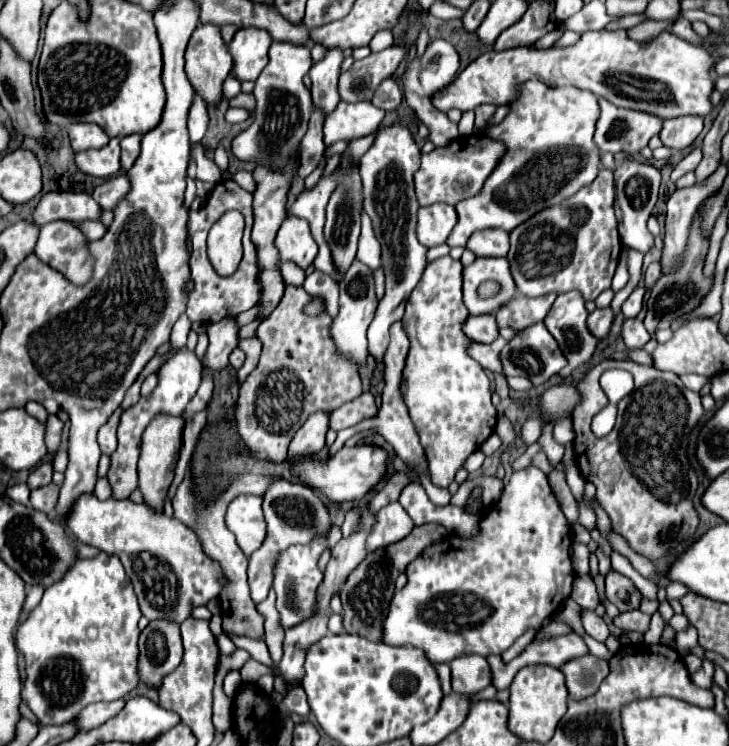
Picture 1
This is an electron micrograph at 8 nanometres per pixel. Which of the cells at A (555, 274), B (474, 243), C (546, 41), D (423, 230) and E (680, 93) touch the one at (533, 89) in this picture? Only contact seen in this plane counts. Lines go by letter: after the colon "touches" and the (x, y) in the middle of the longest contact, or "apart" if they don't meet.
A: touches (557, 202)
B: touches (486, 228)
C: apart
D: touches (454, 225)
E: touches (553, 87)

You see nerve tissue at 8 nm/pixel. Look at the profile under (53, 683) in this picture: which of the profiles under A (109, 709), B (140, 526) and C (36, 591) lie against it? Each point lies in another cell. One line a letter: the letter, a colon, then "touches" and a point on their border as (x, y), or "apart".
A: touches (98, 701)
B: touches (128, 576)
C: touches (33, 607)

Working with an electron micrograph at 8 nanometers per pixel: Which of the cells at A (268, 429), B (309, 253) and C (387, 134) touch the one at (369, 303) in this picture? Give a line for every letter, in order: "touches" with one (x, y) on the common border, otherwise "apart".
A: touches (336, 352)
B: apart
C: touches (369, 326)

